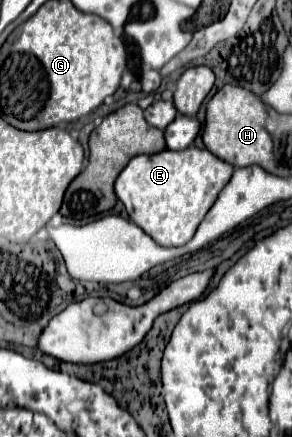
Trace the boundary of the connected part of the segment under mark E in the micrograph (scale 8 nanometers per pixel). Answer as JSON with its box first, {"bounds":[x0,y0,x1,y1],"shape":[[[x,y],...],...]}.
{"bounds":[114,147,234,247],"shape":[[[188,147],[182,151],[160,151],[136,155],[114,183],[116,197],[124,203],[128,217],[142,227],[158,245],[178,247],[192,239],[196,227],[214,205],[220,189],[228,183],[234,167],[208,149]]]}

